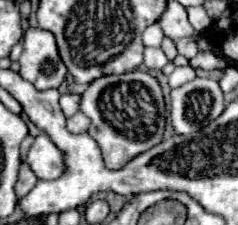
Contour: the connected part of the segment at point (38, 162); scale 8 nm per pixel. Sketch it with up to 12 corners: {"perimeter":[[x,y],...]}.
{"perimeter":[[46,133],[34,139],[26,161],[38,179],[58,179],[64,153]]}

